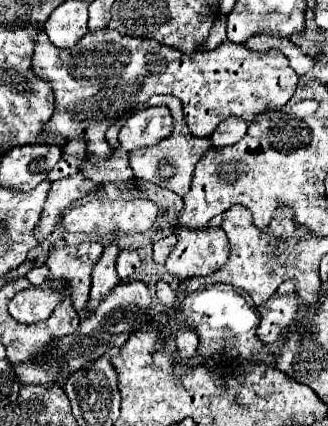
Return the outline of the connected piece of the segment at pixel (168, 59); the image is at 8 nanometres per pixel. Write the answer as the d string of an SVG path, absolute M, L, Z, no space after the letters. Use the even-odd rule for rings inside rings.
M102 29L98 33L86 33L84 39L78 41L72 49L60 49L52 45L48 35L44 31L38 31L38 35L34 37L32 69L40 79L52 85L56 97L54 115L44 125L44 131L62 137L64 141L72 141L72 139L86 141L88 159L94 159L94 163L100 163L102 159L106 159L106 155L110 155L110 151L114 151L104 139L108 127L112 127L122 117L122 113L132 111L132 107L140 103L146 103L152 95L164 93L178 97L184 105L184 117L192 135L210 137L218 127L218 123L222 123L230 115L246 119L246 123L252 123L266 109L284 107L298 83L298 75L292 71L288 59L278 49L256 53L246 49L244 45L222 41L212 51L194 51L194 55L182 55L180 51L174 51L172 47L166 47L154 39L128 37L110 29Z

